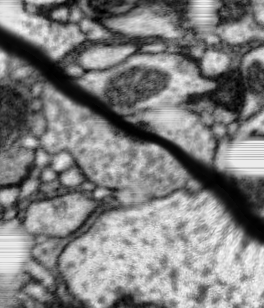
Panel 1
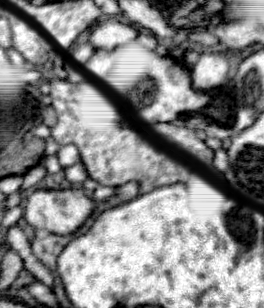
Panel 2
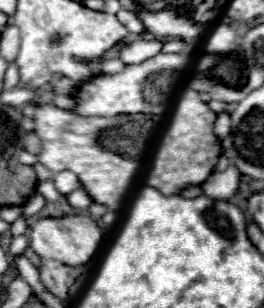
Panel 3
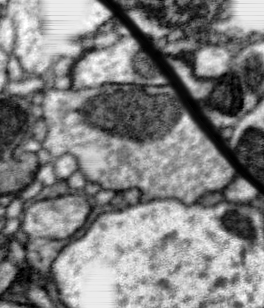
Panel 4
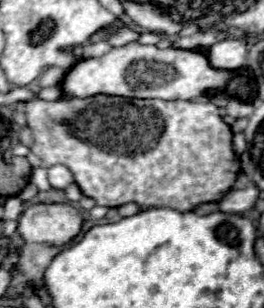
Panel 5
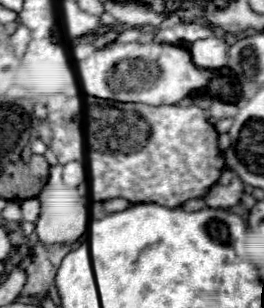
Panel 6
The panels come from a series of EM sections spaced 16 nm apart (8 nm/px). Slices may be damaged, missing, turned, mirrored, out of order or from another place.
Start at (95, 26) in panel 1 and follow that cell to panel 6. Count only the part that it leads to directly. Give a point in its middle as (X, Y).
(89, 3)

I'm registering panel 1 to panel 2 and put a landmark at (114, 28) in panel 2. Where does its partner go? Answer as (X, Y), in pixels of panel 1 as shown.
(103, 52)

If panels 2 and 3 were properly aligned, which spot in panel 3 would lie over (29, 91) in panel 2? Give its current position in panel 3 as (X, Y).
(10, 115)

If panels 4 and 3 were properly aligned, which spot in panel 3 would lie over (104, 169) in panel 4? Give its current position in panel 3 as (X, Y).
(113, 190)

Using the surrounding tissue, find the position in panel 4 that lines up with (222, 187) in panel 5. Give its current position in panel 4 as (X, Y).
(226, 173)

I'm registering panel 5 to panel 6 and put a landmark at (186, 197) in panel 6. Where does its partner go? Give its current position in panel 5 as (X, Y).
(198, 200)

